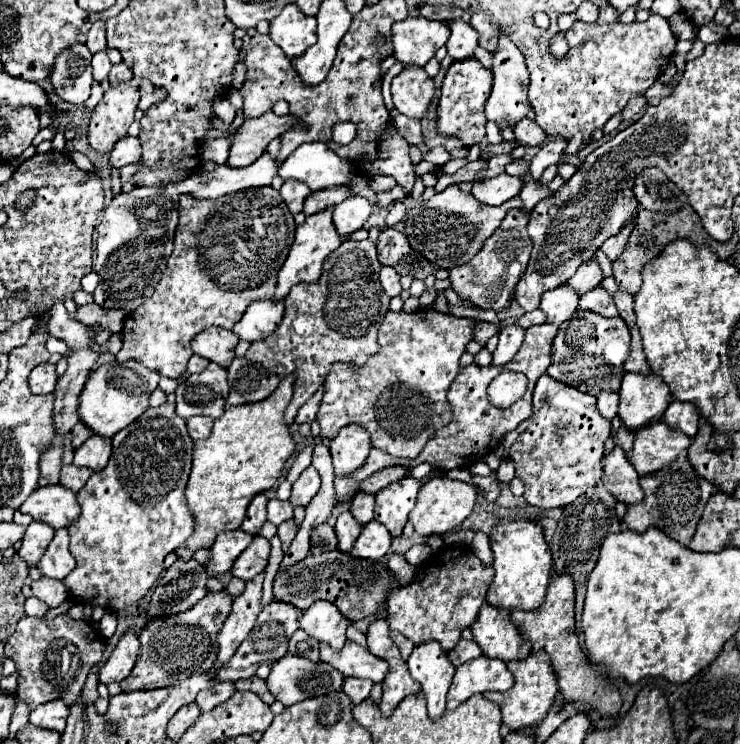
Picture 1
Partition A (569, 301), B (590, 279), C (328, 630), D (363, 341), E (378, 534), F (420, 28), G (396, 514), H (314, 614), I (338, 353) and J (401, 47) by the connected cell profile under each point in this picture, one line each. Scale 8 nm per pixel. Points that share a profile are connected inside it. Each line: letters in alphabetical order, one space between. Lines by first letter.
A
B
C H
D I
E
F J
G

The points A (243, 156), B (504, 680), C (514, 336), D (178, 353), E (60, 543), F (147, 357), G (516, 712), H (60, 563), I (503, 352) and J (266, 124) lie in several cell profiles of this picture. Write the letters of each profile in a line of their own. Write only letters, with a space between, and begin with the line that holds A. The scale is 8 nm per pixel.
A J
B
C I
D F
E H
G

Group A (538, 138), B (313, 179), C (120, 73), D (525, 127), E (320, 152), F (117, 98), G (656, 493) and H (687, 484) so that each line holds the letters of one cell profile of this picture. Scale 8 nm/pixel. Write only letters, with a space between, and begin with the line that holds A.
A D
B E
C
F
G H

